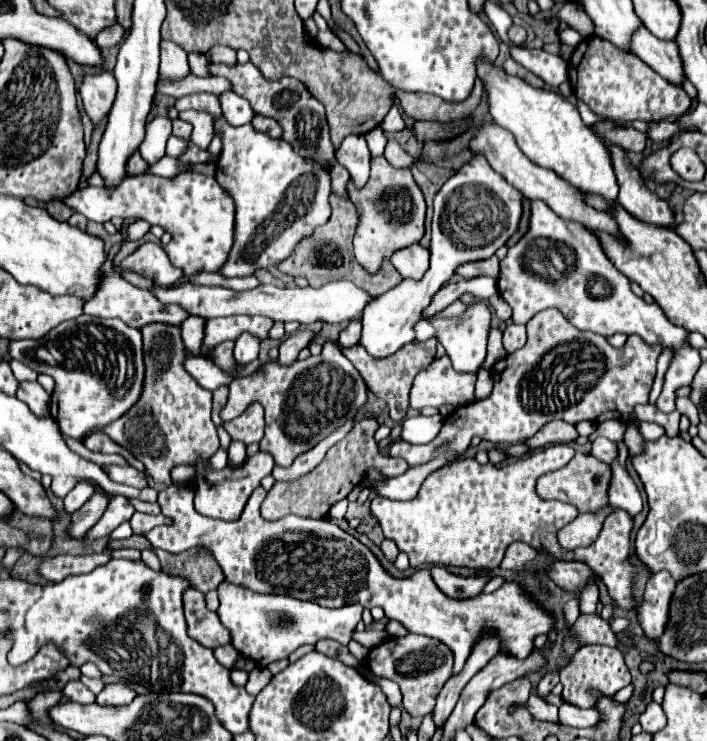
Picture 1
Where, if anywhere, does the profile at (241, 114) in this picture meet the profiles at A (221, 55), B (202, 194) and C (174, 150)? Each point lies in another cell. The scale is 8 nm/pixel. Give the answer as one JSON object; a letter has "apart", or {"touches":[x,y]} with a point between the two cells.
{"A":"apart","B":"apart","C":"apart"}

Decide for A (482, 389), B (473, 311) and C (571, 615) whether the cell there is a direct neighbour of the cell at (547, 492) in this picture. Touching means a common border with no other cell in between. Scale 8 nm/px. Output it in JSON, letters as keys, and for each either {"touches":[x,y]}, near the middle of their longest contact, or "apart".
{"A":"apart","B":"apart","C":"apart"}

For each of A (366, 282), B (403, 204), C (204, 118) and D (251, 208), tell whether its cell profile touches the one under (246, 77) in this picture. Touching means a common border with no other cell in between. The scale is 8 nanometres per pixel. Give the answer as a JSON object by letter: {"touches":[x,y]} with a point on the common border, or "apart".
{"A":{"touches":[338,194]},"B":{"touches":[345,188]},"C":"apart","D":{"touches":[310,158]}}

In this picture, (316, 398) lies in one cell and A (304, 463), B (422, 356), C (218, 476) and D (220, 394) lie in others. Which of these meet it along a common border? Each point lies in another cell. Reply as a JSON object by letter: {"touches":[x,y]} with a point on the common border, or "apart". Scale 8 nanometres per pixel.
{"A":{"touches":[314,446]},"B":{"touches":[354,367]},"C":{"touches":[270,455]},"D":{"touches":[224,406]}}

